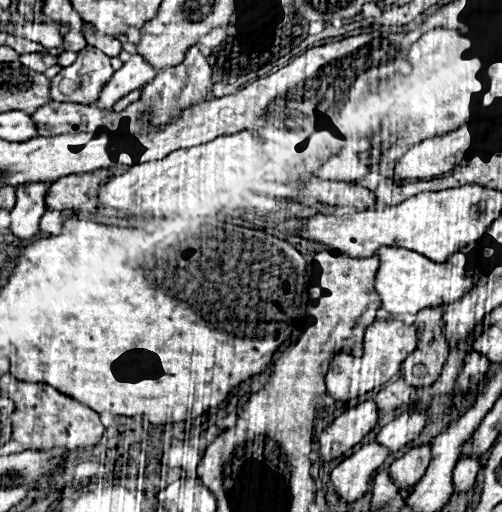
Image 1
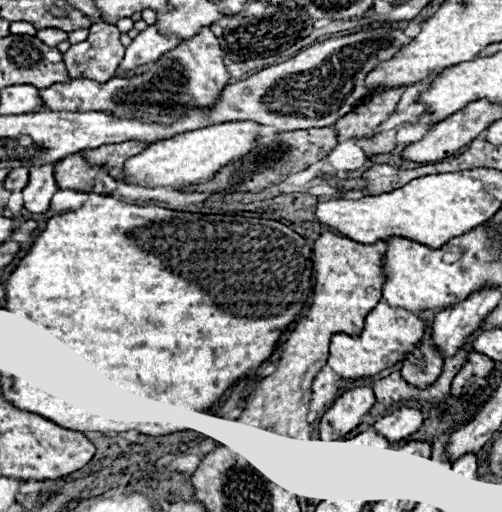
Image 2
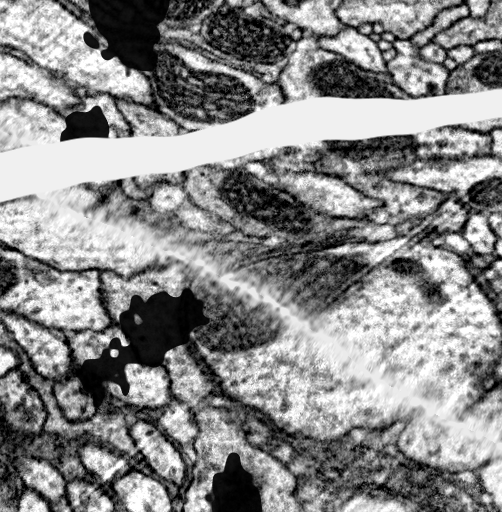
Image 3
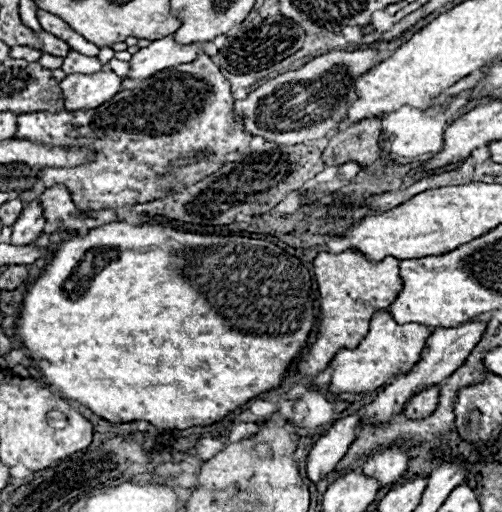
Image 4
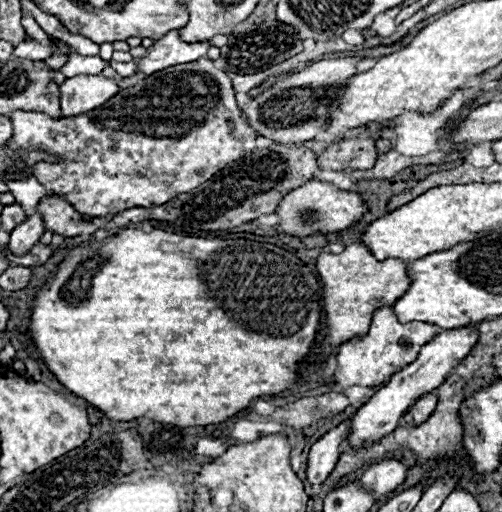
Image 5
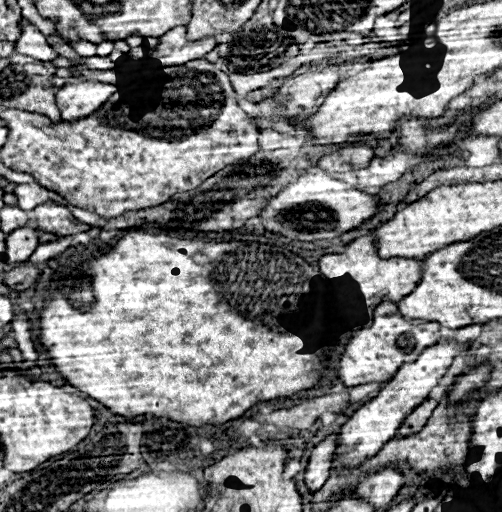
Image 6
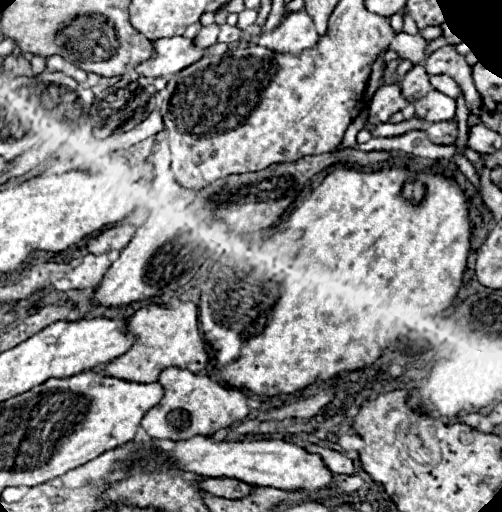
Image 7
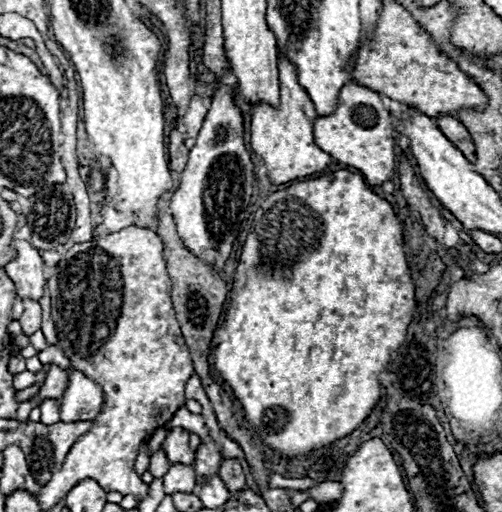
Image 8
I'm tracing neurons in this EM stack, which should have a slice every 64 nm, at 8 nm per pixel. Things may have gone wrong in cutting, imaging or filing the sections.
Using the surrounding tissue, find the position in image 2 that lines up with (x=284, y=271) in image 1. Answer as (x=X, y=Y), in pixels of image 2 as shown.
(x=284, y=253)

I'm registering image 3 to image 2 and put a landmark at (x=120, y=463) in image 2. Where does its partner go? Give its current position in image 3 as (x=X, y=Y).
(x=372, y=465)

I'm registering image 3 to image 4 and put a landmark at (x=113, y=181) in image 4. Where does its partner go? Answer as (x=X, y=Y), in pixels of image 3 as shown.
(x=398, y=203)

